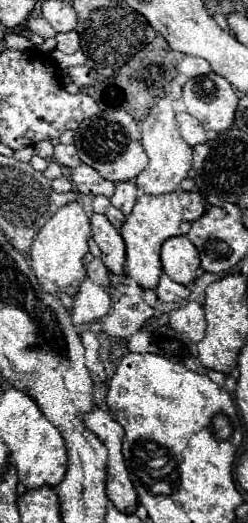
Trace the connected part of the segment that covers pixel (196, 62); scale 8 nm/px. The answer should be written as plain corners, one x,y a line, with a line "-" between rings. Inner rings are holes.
183,57
177,71
179,71
179,75
189,79
189,77
197,77
201,73
209,73
209,63
199,57

